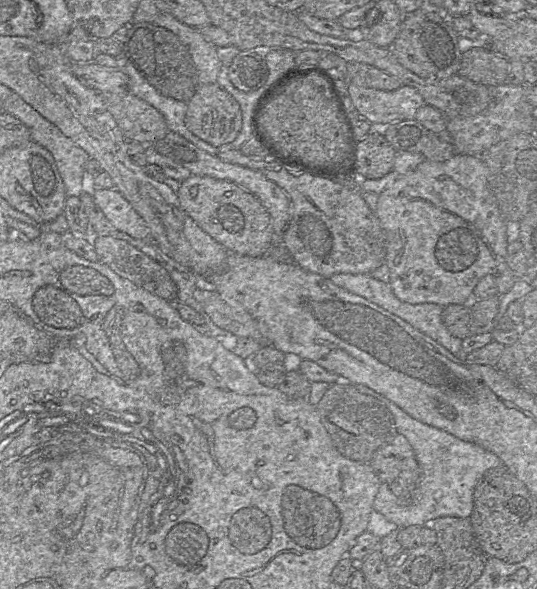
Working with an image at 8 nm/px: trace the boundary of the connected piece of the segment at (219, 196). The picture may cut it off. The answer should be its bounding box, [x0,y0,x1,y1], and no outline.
[176,175,275,257]

